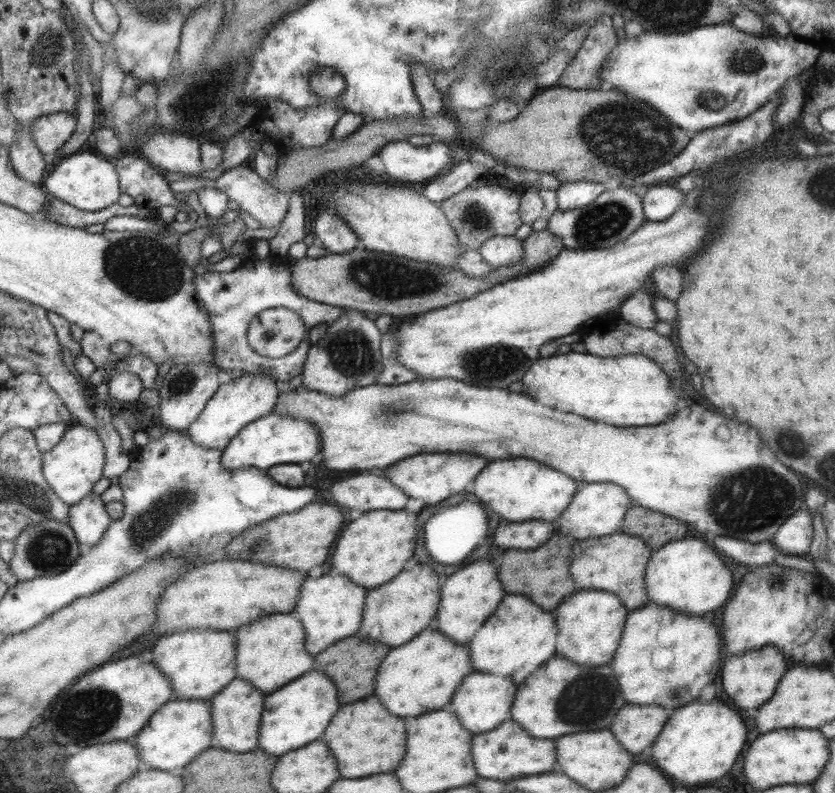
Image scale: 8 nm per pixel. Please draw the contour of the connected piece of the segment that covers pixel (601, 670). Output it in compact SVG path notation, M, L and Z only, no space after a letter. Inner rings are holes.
M555 654L518 685L511 719L534 738L555 739L570 733L610 728L616 712L626 703L609 665L576 664Z

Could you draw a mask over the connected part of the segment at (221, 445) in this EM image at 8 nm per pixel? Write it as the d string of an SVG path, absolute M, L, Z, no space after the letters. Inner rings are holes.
M268 373L244 375L228 383L222 383L214 392L214 396L210 396L198 418L187 428L186 434L200 447L223 451L246 424L272 413L281 385Z

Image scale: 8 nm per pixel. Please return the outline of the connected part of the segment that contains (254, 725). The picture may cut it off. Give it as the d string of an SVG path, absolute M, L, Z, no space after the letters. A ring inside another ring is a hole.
M236 677L211 699L212 722L214 722L214 735L211 747L220 747L230 752L254 750L258 748L258 731L262 721L265 693L258 690L248 680Z

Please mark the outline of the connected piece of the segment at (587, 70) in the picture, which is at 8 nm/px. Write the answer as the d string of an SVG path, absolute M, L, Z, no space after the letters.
M603 15L587 30L586 39L560 78L559 85L571 89L602 89L599 76L606 56L619 44L612 16Z

